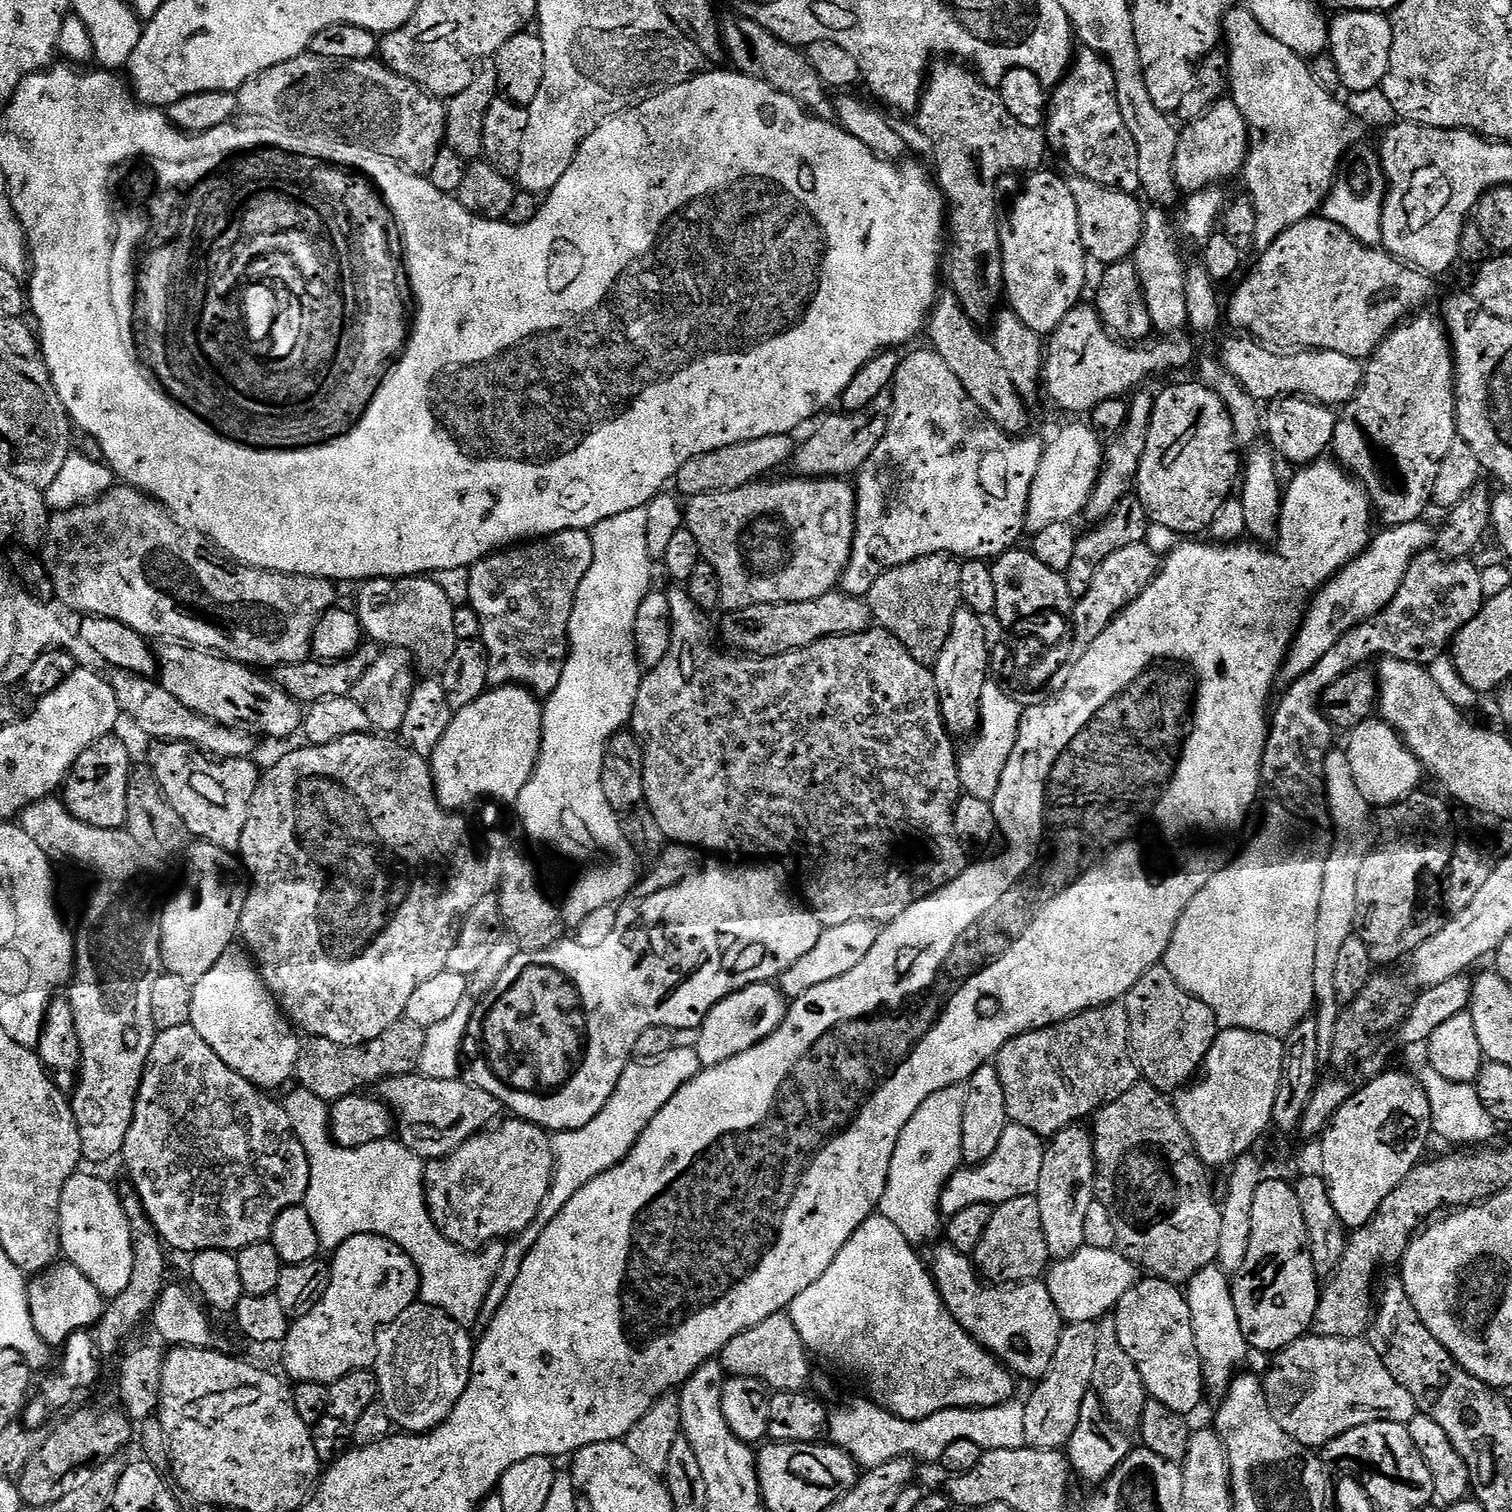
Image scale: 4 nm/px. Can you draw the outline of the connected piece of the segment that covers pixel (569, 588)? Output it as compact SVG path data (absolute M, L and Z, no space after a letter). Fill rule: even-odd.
M567 528L535 542L494 551L468 569L468 604L482 622L479 639L488 651L489 685L519 684L547 698L562 682L574 598L593 562L591 535L582 528Z

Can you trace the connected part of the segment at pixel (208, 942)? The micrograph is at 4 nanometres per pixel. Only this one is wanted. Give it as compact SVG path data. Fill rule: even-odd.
M203 842L187 845L188 873L184 876L184 885L176 892L176 897L164 905L164 914L160 918L160 953L164 959L164 968L193 982L200 980L214 969L218 958L222 958L228 948L233 947L234 937L240 930L240 919L244 909L245 885L240 885L240 876L236 873L238 860L231 852Z

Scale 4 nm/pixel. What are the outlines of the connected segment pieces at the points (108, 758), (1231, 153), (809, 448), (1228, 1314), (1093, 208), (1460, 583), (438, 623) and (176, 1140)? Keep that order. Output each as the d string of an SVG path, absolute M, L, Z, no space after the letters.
M109 734L100 740L95 740L81 756L72 764L68 772L68 778L62 785L62 799L68 812L78 818L78 822L86 822L86 826L98 826L99 828L123 829L127 823L126 818L126 790L128 778L134 771L134 763L128 757L128 748L119 740L119 735Z
M1232 99L1219 100L1209 112L1185 123L1183 127L1179 129L1180 141L1174 158L1176 187L1181 193L1191 194L1203 188L1211 188L1219 185L1219 180L1239 177L1243 173L1250 147L1250 133L1248 124Z
M891 391L879 392L875 398L866 406L862 406L857 412L846 412L836 410L833 416L825 415L820 425L809 434L803 441L799 441L798 447L792 453L790 461L791 467L796 467L795 471L802 476L839 476L841 478L851 477L859 472L860 467L866 462L866 458L870 458L870 454L874 454L874 450L878 446L878 442L882 442L882 438L888 429L888 423L892 417L892 394Z
M1218 1264L1204 1267L1187 1281L1184 1293L1190 1306L1195 1346L1198 1347L1200 1365L1203 1367L1204 1385L1211 1395L1214 1393L1222 1396L1235 1379L1234 1368L1250 1352L1234 1306L1231 1279Z
M1073 175L1068 180L1068 185L1074 206L1078 206L1080 237L1085 253L1093 261L1096 259L1100 266L1129 259L1142 238L1145 205L1140 205L1133 193L1119 192L1117 188L1103 188L1085 176Z
M1436 550L1419 552L1410 562L1406 578L1402 578L1402 586L1398 586L1398 594L1394 594L1391 602L1374 618L1342 634L1342 638L1334 642L1334 650L1322 657L1318 666L1285 687L1288 689L1281 694L1280 701L1278 696L1270 712L1260 767L1263 795L1268 795L1277 809L1301 821L1325 815L1328 803L1324 797L1324 767L1326 758L1334 750L1334 729L1324 716L1324 692L1338 682L1344 672L1372 662L1368 660L1391 658L1427 666L1434 658L1445 655L1462 626L1479 614L1486 599L1482 594L1481 569L1471 562L1468 558L1448 559Z
M401 576L399 578L381 578L379 580L363 581L360 597L354 603L354 611L360 618L360 627L369 641L381 646L405 648L412 655L425 673L443 673L446 662L454 655L456 649L456 635L454 634L454 610L457 605L446 598L446 590L436 584L435 579L424 576Z
M191 1024L174 1026L174 1030L165 1032L157 1031L156 1041L150 1050L150 1058L144 1071L144 1078L140 1083L136 1113L130 1130L126 1134L122 1161L124 1160L125 1166L128 1167L127 1179L139 1193L140 1201L143 1202L144 1209L148 1211L152 1225L169 1249L177 1248L180 1252L188 1252L187 1254L195 1254L207 1248L238 1253L251 1244L265 1243L271 1237L278 1214L282 1214L282 1210L287 1208L297 1207L303 1201L310 1182L308 1155L286 1114L283 1103L279 1099L271 1100L268 1096L271 1095L267 1091L257 1088L249 1080L242 1078L233 1068L226 1066L222 1058L218 1058L218 1054L206 1044L201 1034Z

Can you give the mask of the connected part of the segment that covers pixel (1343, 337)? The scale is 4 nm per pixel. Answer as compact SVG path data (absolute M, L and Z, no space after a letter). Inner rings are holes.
M1320 214L1278 234L1271 246L1259 255L1260 261L1253 266L1252 273L1239 281L1241 284L1229 300L1227 297L1226 320L1236 327L1233 329L1280 350L1334 350L1334 354L1367 361L1388 333L1413 315L1414 310L1423 309L1432 296L1433 277L1397 260L1383 247L1363 244Z

